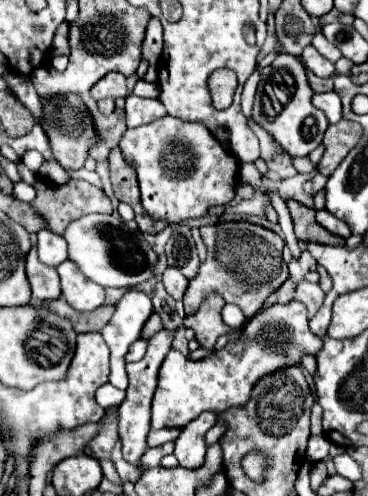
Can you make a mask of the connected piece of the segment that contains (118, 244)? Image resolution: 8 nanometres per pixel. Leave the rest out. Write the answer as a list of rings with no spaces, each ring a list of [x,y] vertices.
[[[84,215],[72,221],[60,237],[68,243],[68,259],[80,267],[84,277],[102,287],[138,287],[152,275],[158,261],[158,255],[144,241],[142,233],[130,231],[118,215]]]

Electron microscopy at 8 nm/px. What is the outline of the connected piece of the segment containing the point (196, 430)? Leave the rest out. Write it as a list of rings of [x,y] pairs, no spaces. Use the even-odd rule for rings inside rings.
[[[204,411],[196,421],[188,423],[178,439],[176,439],[176,449],[174,455],[180,463],[180,467],[186,469],[198,469],[204,465],[204,455],[206,455],[206,431],[216,425],[216,413]]]

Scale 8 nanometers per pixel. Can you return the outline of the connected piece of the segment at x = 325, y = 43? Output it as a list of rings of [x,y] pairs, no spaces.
[[[320,31],[314,35],[312,45],[318,49],[318,53],[320,53],[320,55],[324,55],[326,59],[330,59],[332,63],[336,63],[336,61],[342,57],[342,55],[340,55],[340,51],[338,51],[338,49],[336,49],[336,47],[334,47],[334,45],[332,45],[332,43],[330,43],[330,41],[320,33]]]

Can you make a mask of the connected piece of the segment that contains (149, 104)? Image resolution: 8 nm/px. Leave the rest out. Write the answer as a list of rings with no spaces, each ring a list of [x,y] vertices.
[[[126,97],[126,123],[128,127],[140,127],[146,123],[164,117],[166,109],[160,99],[142,99],[142,97]]]

